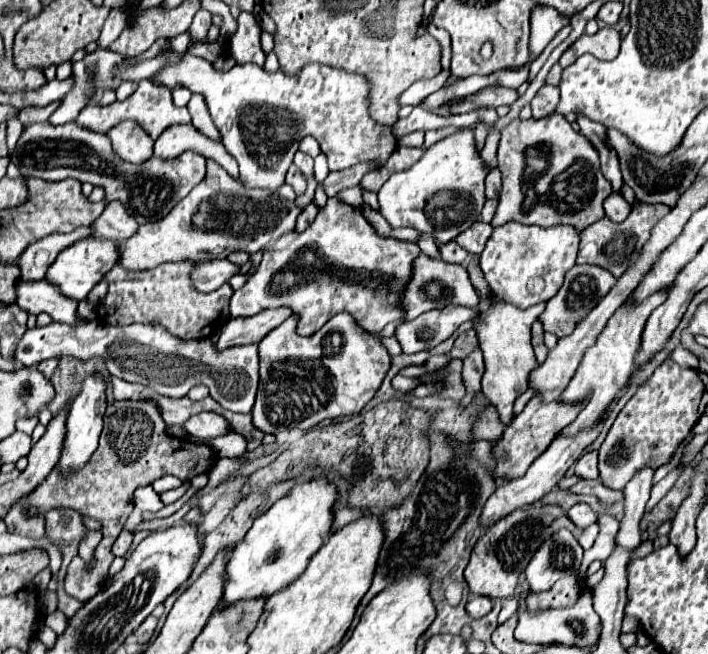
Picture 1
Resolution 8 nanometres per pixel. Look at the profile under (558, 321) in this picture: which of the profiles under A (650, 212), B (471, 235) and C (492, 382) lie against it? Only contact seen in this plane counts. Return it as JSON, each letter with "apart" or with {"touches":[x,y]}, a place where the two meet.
{"A":{"touches":[600,266]},"B":"apart","C":{"touches":[543,311]}}

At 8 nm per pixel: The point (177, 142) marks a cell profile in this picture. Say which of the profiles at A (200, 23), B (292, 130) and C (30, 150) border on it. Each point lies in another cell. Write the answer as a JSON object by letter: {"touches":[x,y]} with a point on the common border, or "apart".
{"A":"apart","B":{"touches":[232,157]},"C":{"touches":[180,154]}}

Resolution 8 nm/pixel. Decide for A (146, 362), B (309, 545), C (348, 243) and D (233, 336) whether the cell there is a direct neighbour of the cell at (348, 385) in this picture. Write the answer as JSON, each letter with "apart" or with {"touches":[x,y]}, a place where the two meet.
{"A":{"touches":[258,377]},"B":"apart","C":{"touches":[328,320]},"D":{"touches":[274,328]}}

